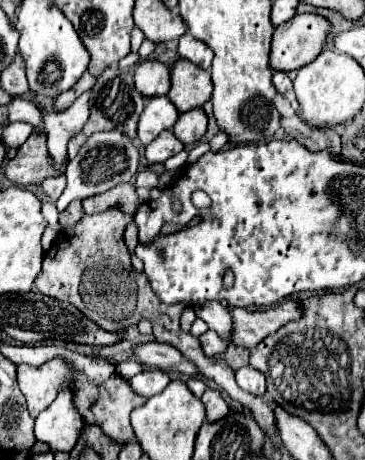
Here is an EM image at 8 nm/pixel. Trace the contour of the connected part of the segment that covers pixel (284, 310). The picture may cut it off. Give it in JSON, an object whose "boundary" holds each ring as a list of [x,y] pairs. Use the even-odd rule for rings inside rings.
{"boundary":[[[299,299],[283,301],[265,311],[247,311],[241,307],[229,307],[233,313],[233,343],[247,349],[257,347],[267,335],[275,333],[289,321],[301,319],[305,309],[301,309]]]}

